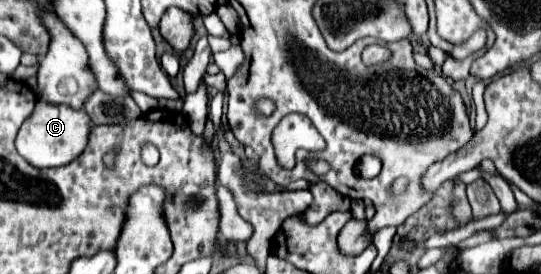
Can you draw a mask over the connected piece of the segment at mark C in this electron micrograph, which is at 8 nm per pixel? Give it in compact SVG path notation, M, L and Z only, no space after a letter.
M38 101L32 115L22 123L18 137L16 137L16 149L18 153L34 167L60 167L68 165L76 157L80 157L88 145L92 125L90 117L84 109L72 109L68 105L50 105L44 101Z

